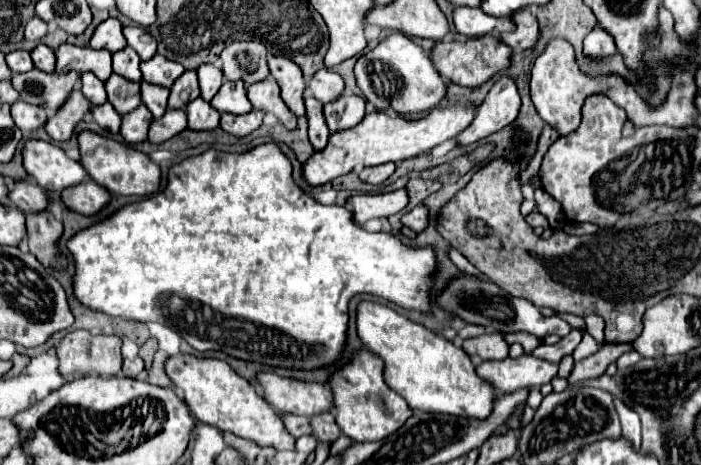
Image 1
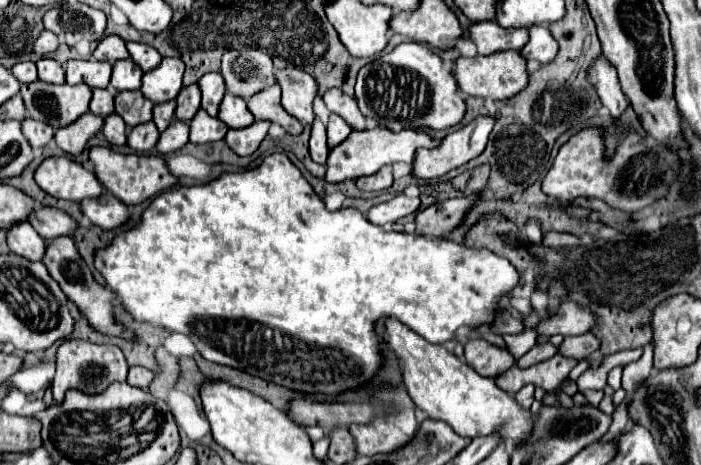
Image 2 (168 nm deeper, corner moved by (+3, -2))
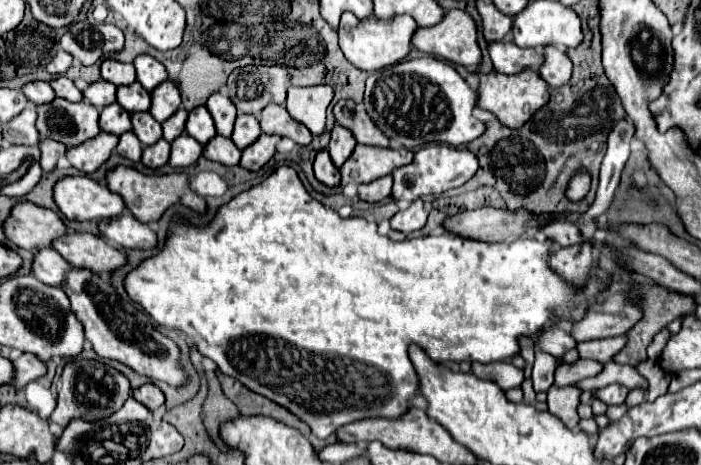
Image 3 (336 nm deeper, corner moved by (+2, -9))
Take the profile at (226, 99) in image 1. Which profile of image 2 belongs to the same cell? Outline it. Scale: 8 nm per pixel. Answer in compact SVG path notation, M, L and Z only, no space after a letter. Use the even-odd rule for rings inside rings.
M228 92L222 98L220 110L218 110L218 118L228 128L246 128L246 126L250 126L254 122L254 116L246 108L246 102L242 98L238 98L238 96L230 96Z

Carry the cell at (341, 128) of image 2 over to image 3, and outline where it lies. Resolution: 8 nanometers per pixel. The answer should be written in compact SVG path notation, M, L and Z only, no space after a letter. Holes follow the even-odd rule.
M335 125L333 131L331 131L331 143L329 143L329 155L335 163L335 167L341 167L353 153L357 141L355 137L351 135L349 129L341 127L341 125Z

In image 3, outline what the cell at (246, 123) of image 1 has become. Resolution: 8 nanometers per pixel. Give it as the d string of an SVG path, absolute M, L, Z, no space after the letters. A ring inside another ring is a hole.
M261 135L261 139L257 139L251 147L243 149L243 157L241 157L241 167L249 169L249 171L259 171L273 155L275 155L275 147L279 143L281 137L277 135Z

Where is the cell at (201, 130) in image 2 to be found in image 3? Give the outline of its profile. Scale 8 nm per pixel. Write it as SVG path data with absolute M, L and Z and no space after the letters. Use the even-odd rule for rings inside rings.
M217 135L215 139L211 139L207 145L205 145L205 151L203 155L211 161L217 161L221 165L227 165L227 167L233 167L233 165L239 165L239 159L241 159L241 151L235 147L235 143L227 137L221 137Z

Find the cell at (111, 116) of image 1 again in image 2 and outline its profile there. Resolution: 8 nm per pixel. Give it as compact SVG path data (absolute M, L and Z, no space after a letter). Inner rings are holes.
M116 112L106 116L104 126L102 126L102 134L106 136L106 140L110 144L126 144L126 124L124 124L124 120Z

